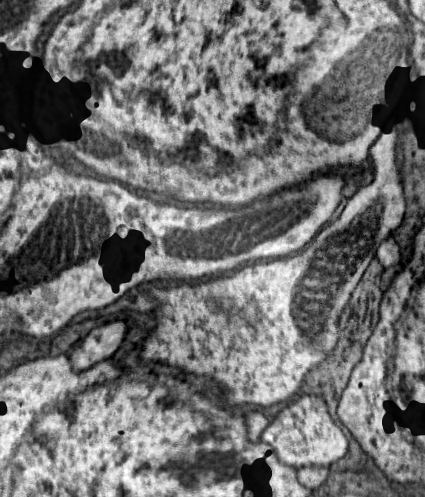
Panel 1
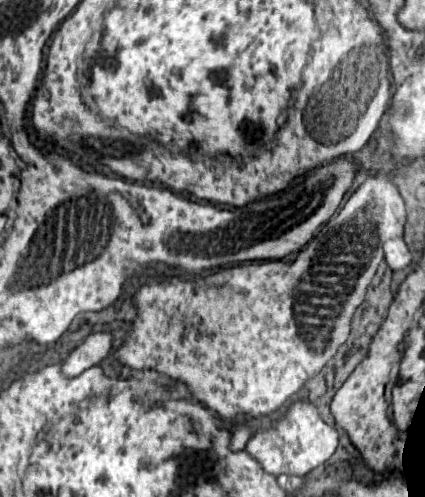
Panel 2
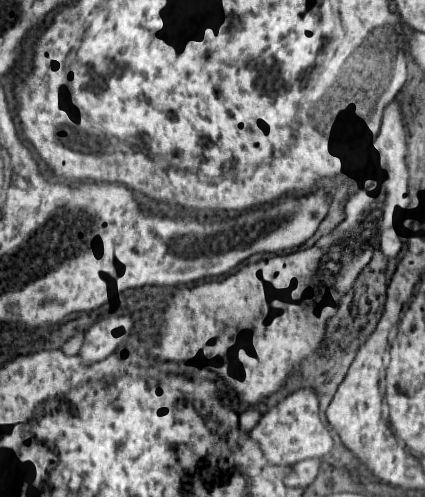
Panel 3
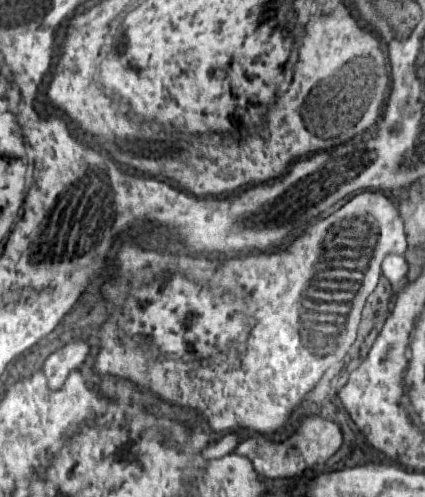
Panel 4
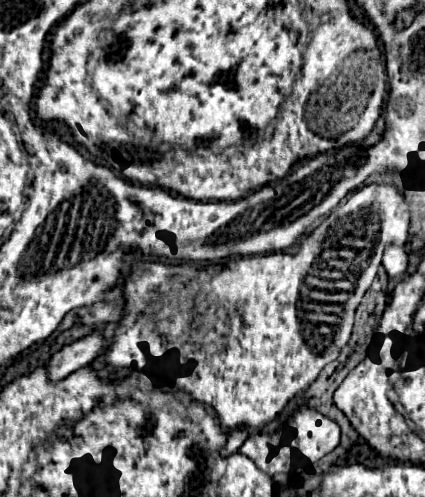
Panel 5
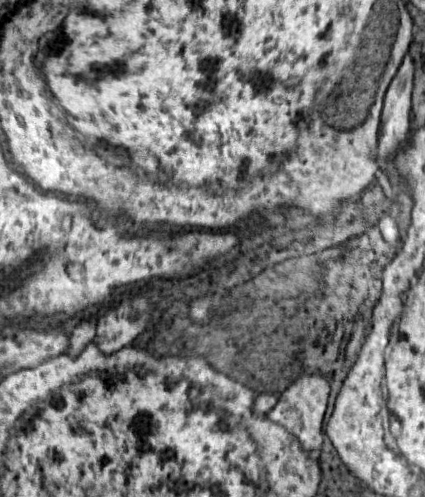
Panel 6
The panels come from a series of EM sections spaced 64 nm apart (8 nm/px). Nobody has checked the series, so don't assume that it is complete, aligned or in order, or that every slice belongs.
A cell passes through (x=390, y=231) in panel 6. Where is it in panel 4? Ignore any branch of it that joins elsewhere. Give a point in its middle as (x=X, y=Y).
(x=395, y=268)

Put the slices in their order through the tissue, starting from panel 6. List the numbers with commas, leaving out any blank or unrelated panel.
6, 3, 1, 2, 5, 4

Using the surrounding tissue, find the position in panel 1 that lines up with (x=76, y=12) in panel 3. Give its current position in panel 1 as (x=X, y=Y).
(x=78, y=10)

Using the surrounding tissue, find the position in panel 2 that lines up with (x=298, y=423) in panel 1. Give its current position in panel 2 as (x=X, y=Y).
(x=286, y=428)

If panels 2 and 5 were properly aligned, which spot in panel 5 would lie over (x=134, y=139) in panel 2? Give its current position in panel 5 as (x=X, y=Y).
(x=140, y=144)

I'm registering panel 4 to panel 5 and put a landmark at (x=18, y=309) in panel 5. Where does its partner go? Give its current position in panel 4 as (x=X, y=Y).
(x=22, y=305)

